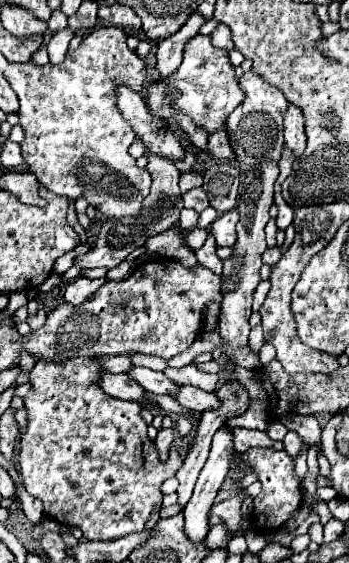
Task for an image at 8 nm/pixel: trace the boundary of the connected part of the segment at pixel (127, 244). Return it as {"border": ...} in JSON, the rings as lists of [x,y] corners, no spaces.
{"border":[[[145,147],[145,157],[149,157],[149,165],[145,169],[149,171],[153,183],[151,183],[151,191],[149,191],[147,199],[143,201],[143,211],[139,213],[137,219],[135,217],[107,219],[99,229],[95,247],[91,251],[87,251],[85,255],[77,257],[79,267],[83,267],[83,269],[85,267],[105,267],[105,269],[117,267],[131,251],[141,247],[147,241],[147,237],[167,231],[179,219],[179,211],[183,209],[181,207],[181,191],[177,187],[181,173],[177,169],[169,169],[169,163],[165,159],[161,159],[161,157],[155,157],[149,151],[149,147]]]}

